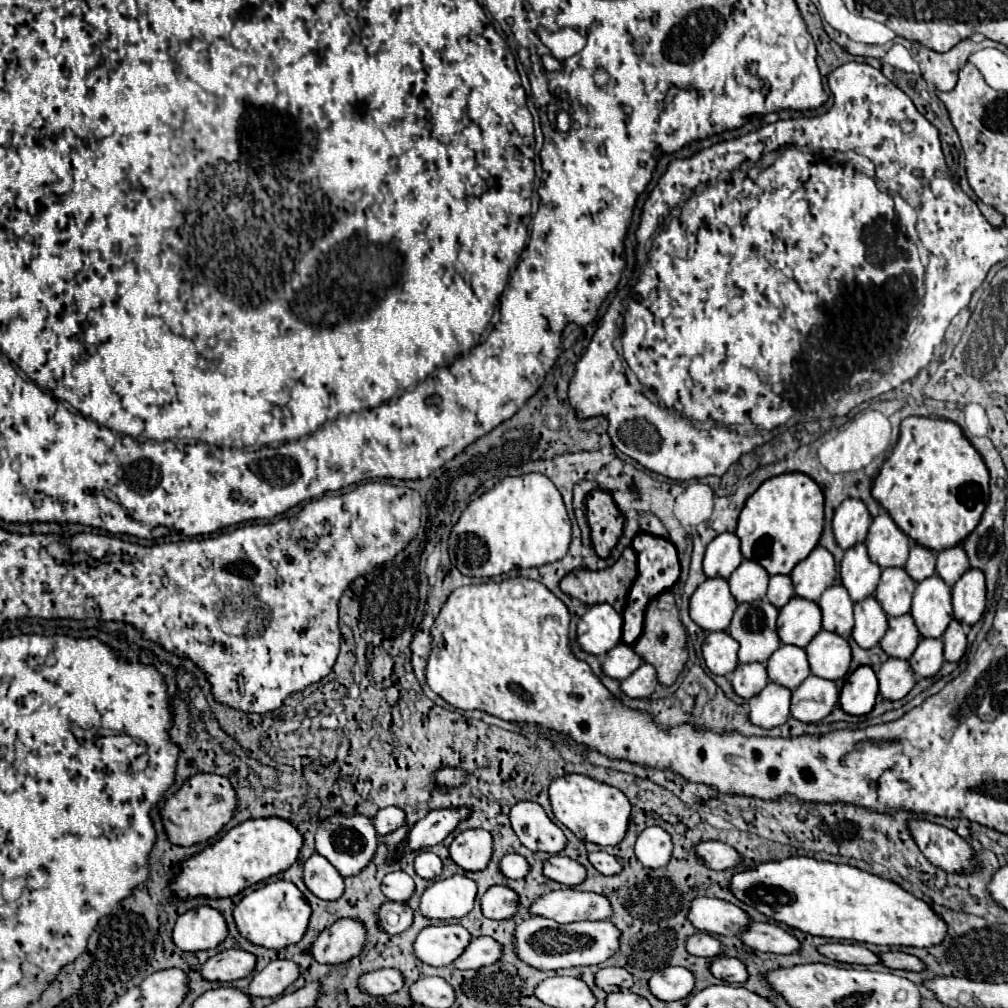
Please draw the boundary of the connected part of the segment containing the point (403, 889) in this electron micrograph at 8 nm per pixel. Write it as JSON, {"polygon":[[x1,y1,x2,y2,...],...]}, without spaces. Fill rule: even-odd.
{"polygon":[[398,870,398,872,390,872,386,874,386,878,382,880,382,892,388,900,394,900,394,902,406,902,412,892,414,892,414,880]]}

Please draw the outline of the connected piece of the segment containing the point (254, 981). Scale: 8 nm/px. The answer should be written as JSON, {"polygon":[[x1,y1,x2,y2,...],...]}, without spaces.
{"polygon":[[274,960,262,972,250,978,248,994,252,998,276,998,280,996,292,982,296,982,300,968,290,960]]}

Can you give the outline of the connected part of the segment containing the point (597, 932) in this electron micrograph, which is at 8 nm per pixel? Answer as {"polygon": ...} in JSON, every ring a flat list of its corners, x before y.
{"polygon":[[532,916,522,920,514,930,516,956,536,970,560,970,588,964,602,964,618,950,620,932,608,922,570,922,558,924,548,918]]}

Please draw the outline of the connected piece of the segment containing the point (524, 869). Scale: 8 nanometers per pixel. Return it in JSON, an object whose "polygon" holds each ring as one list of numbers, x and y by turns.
{"polygon":[[506,854,506,856,500,860,500,872,502,872,506,878,512,878,512,880,524,878,524,876,528,874,528,870,530,870,528,862,526,862,522,856,518,856,518,854]]}

